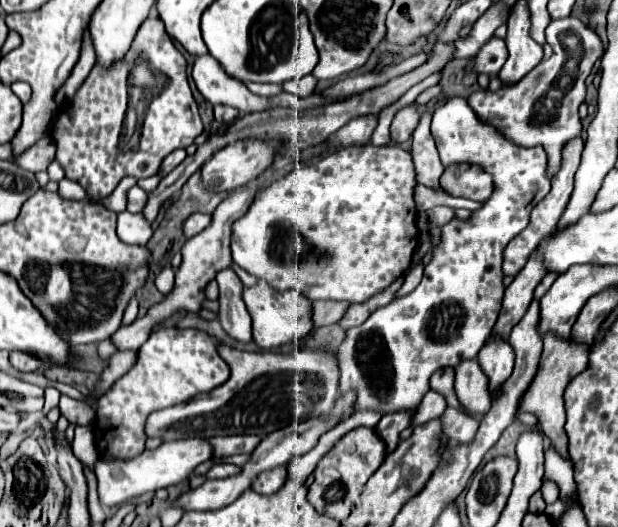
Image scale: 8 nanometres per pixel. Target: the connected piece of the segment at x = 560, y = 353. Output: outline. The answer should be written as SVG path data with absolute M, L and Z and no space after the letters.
M553 334L545 336L543 342L543 352L541 352L541 366L537 366L537 374L533 376L533 382L529 384L529 390L525 390L525 394L521 396L519 408L517 408L517 416L523 412L529 412L533 416L537 416L543 434L551 440L551 446L557 446L557 452L565 454L565 458L569 458L567 454L567 434L565 434L565 402L563 402L563 392L565 386L581 372L585 370L585 366L589 364L589 346L585 344L575 344L569 338L567 340L559 340Z

